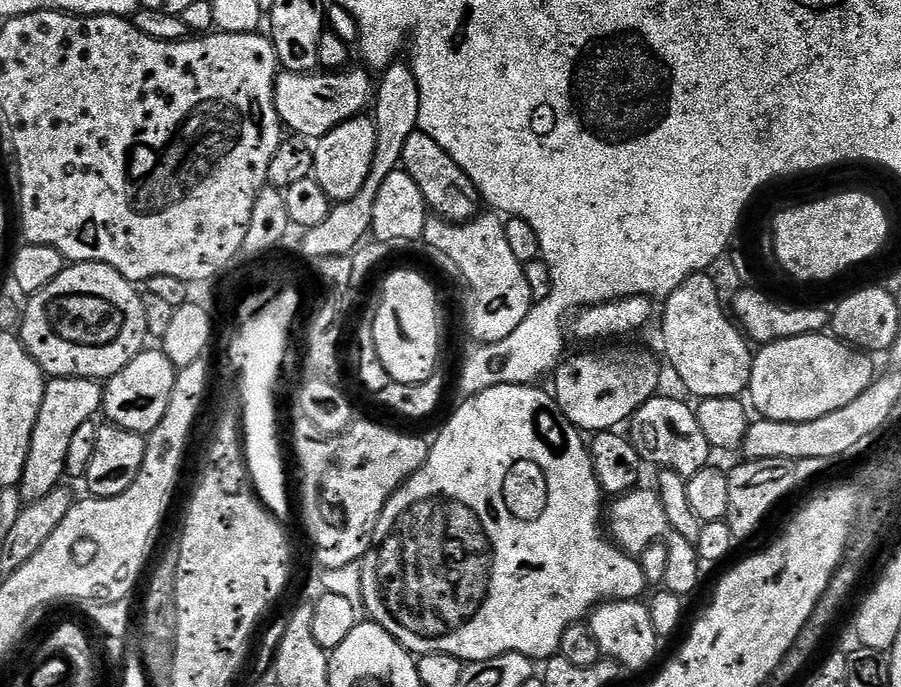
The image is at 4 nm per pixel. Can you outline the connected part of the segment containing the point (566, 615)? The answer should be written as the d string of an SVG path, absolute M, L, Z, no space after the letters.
M531 384L494 386L460 403L464 404L457 406L456 413L445 422L436 441L431 441L426 462L388 499L378 518L372 545L360 564L364 611L371 623L382 626L382 630L386 630L405 650L417 657L450 654L465 662L475 662L517 652L532 657L533 661L543 662L559 653L560 643L568 628L581 623L596 605L603 604L605 600L635 600L641 595L640 591L645 591L640 562L633 557L631 560L628 557L631 555L617 547L606 535L602 508L600 512L602 493L594 474L589 445L583 440L585 437L581 429L560 413L549 393L547 396L540 386Z

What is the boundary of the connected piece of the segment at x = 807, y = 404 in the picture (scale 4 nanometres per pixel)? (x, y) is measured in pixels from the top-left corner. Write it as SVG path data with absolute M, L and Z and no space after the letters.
M832 334L799 336L765 344L755 353L747 395L761 417L778 422L810 422L858 398L871 386L871 355Z

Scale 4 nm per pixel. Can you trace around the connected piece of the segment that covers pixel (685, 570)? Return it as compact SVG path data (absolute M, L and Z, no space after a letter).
M637 490L635 492L627 492L624 496L615 497L611 501L612 509L606 512L606 528L610 533L611 539L615 541L621 549L624 550L642 550L653 542L660 542L665 539L668 545L668 553L670 554L670 566L668 567L668 579L666 588L674 595L681 598L688 598L688 595L695 590L700 584L700 568L702 569L702 561L696 555L696 545L686 542L686 538L682 538L682 534L670 531L668 519L666 518L666 510L662 510L662 502L655 491Z

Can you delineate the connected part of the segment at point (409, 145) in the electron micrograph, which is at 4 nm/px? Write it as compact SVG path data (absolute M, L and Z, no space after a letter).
M417 130L406 140L401 167L417 183L429 209L439 219L464 223L476 218L480 210L479 192L461 167L429 135Z

